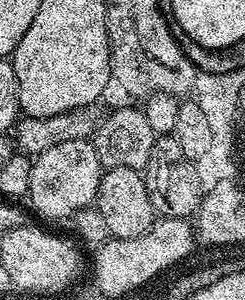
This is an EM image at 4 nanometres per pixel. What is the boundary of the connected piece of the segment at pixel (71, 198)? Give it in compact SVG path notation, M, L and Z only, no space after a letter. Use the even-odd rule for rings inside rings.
M91 139L64 141L62 145L53 145L45 149L45 153L31 159L29 189L26 193L26 198L31 199L30 210L43 221L70 220L79 210L94 204L104 170Z

